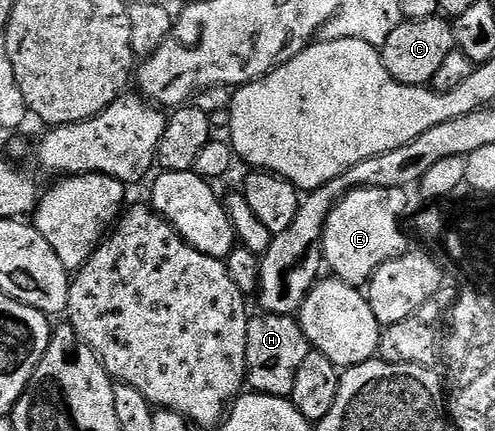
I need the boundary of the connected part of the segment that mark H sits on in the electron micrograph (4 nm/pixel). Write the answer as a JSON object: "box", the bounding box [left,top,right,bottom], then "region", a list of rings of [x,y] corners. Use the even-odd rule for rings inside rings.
{"box":[246,311,310,398],"region":[[[263,311],[249,316],[246,327],[246,385],[253,393],[271,397],[291,398],[294,391],[294,378],[298,367],[310,352],[310,342],[302,331],[295,316],[274,315]]]}

